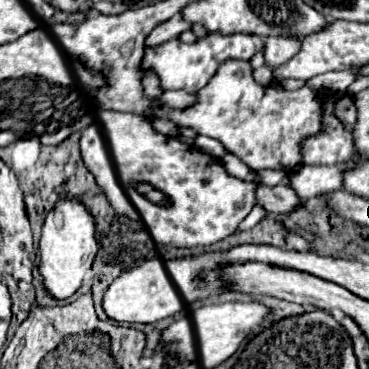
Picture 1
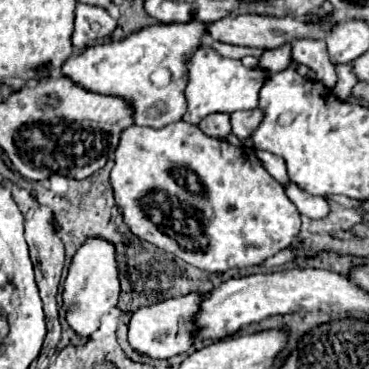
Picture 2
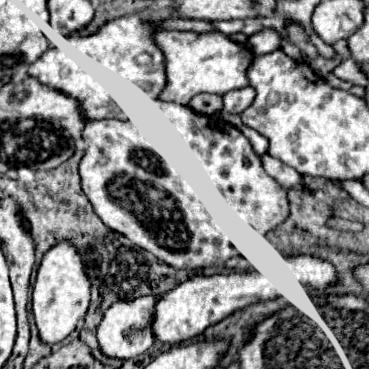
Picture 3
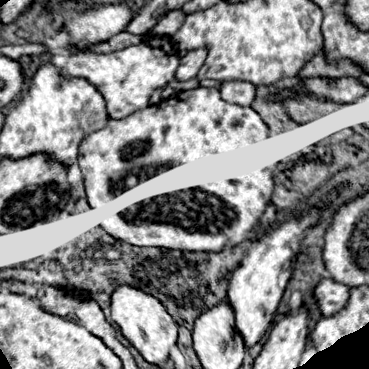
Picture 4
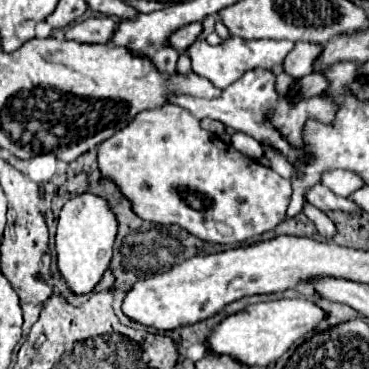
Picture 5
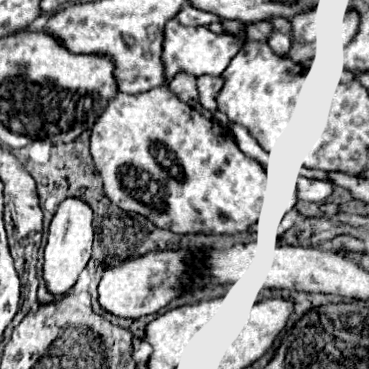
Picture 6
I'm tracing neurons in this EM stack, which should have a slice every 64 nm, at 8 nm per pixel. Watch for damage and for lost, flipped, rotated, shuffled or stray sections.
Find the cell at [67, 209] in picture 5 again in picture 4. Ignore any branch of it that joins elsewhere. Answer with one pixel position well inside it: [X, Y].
[146, 320]

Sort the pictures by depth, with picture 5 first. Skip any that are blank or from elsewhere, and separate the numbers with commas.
5, 1, 6, 2, 3, 4

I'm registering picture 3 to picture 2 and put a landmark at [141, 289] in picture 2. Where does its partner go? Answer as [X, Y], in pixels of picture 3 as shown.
[117, 281]

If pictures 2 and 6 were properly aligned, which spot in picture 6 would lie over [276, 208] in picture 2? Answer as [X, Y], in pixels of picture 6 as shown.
[244, 178]

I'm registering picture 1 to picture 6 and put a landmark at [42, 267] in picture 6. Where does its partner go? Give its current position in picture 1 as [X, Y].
[34, 284]

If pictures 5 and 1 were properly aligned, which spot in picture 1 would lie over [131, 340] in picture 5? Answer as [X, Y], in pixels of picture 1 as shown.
[113, 331]

